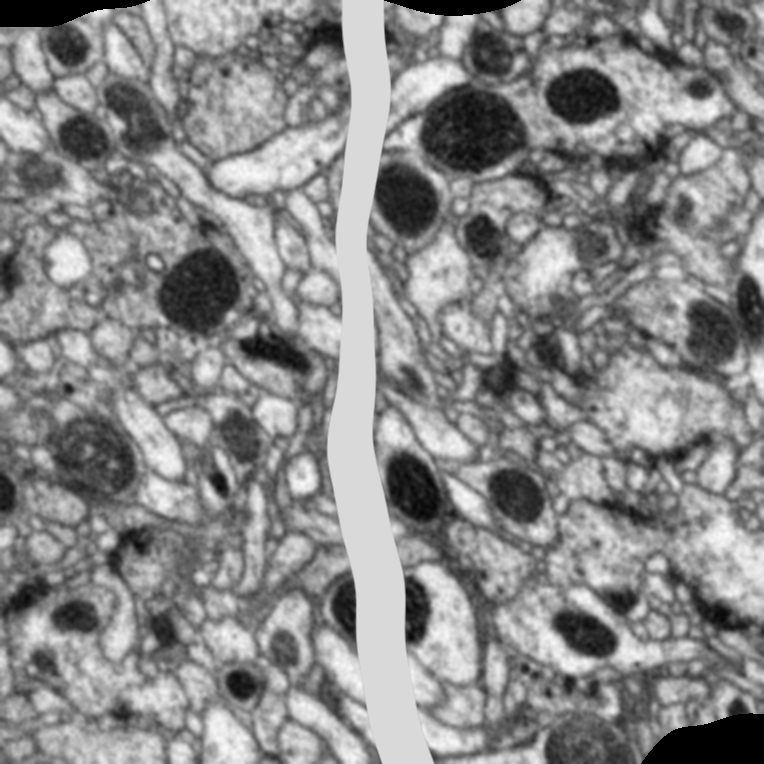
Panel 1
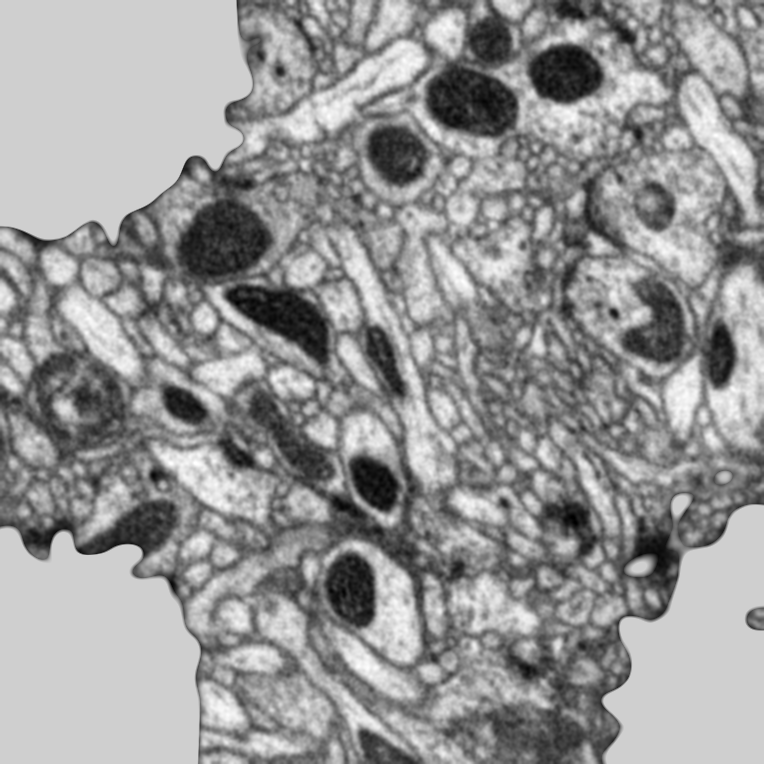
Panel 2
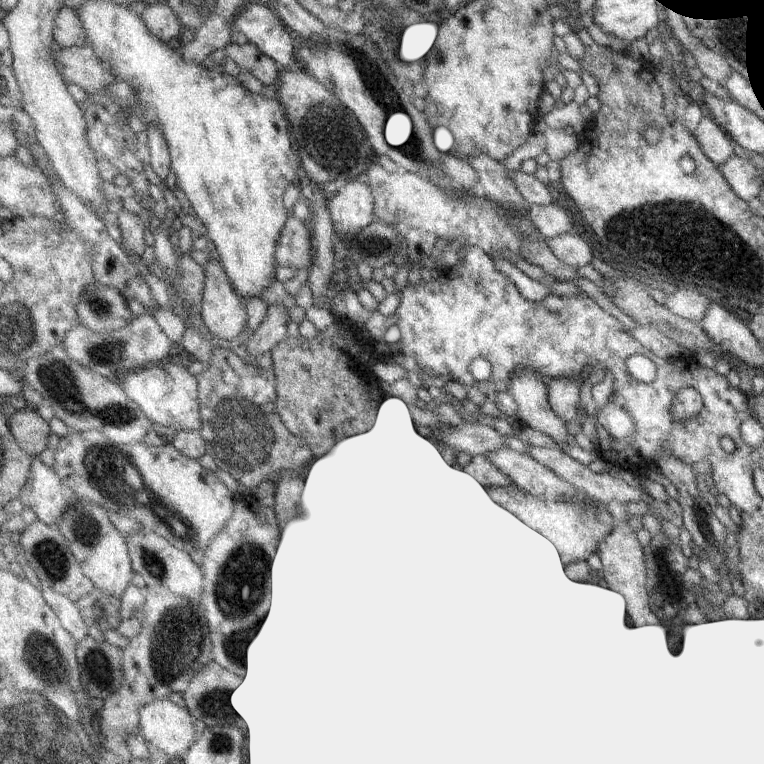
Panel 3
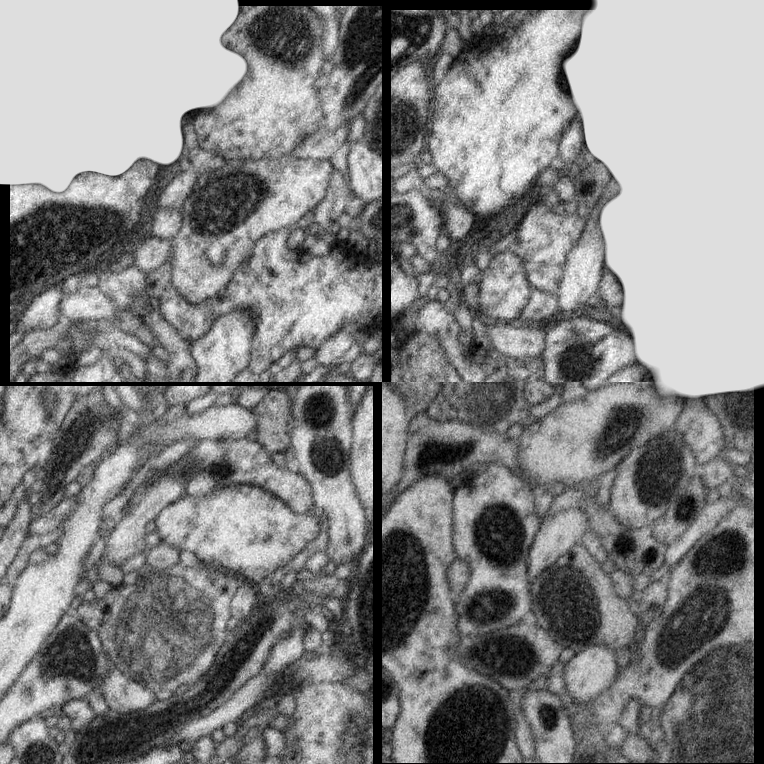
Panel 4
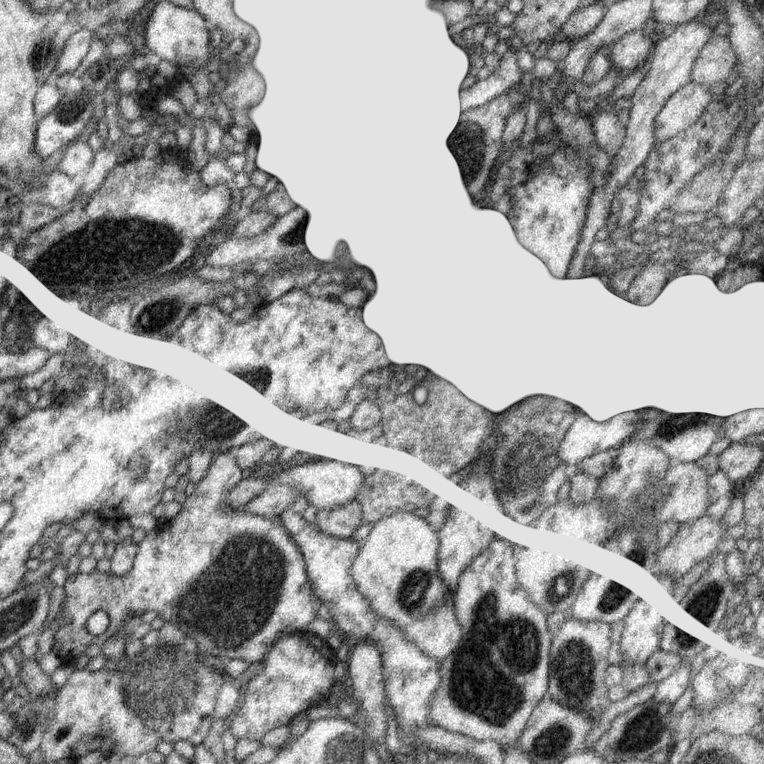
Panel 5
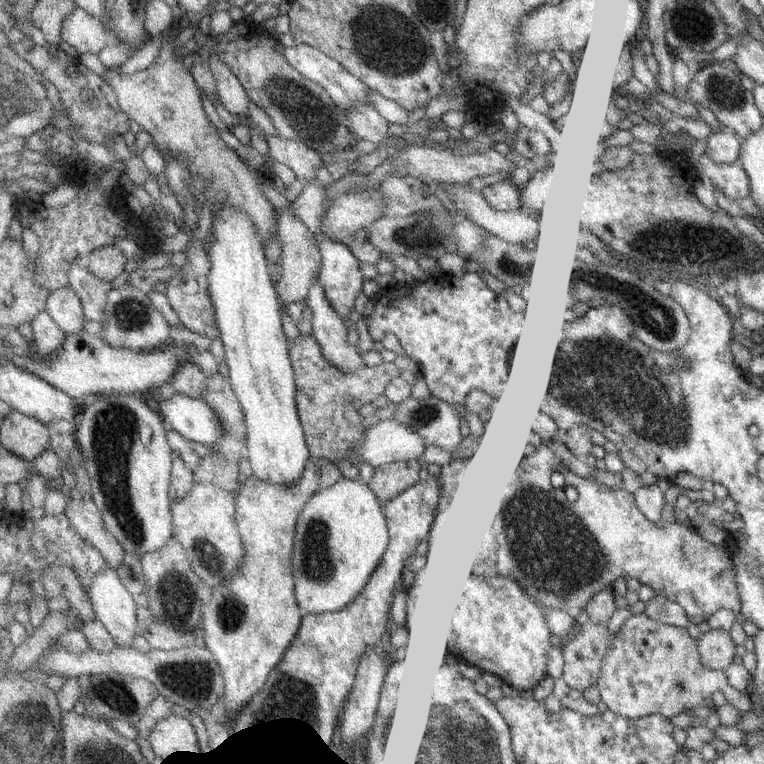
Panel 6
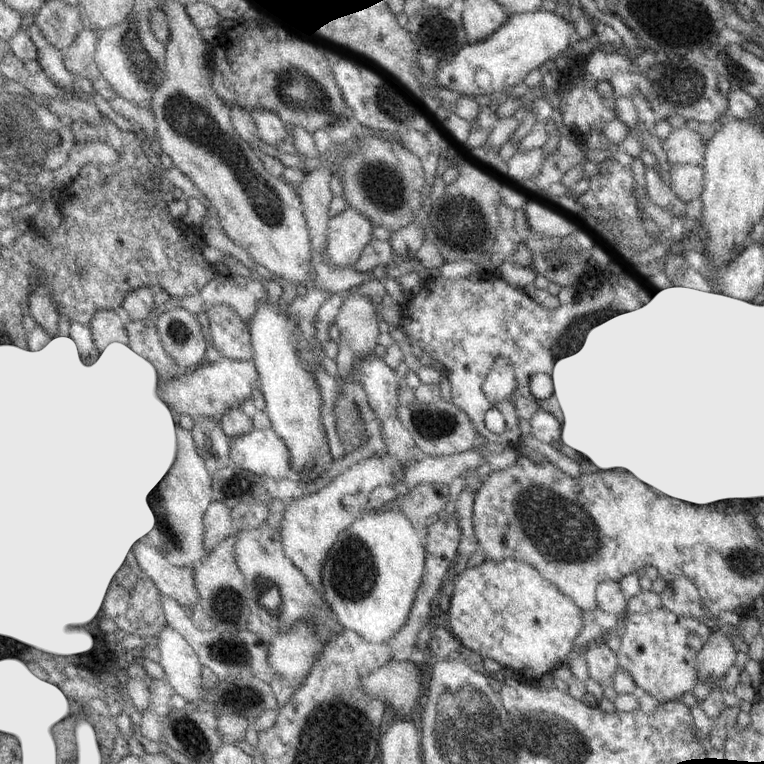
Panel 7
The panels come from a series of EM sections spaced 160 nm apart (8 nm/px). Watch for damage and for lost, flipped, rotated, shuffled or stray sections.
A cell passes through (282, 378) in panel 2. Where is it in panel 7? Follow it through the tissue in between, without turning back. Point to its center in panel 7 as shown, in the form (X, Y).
(219, 389)

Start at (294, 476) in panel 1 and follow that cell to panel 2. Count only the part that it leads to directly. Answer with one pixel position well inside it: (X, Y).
(324, 430)

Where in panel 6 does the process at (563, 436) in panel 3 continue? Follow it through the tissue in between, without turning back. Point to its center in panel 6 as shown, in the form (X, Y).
(564, 553)

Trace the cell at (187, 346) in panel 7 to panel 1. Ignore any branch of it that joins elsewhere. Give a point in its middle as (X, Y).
(208, 368)

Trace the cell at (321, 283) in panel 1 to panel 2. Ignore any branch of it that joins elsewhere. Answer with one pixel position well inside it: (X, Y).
(312, 268)

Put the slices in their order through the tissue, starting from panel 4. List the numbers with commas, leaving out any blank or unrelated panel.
4, 3, 5, 6, 7, 1, 2

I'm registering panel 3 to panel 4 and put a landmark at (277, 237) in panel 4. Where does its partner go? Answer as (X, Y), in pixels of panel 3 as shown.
(457, 253)

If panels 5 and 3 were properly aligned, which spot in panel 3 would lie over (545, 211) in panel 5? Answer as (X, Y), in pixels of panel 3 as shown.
(236, 179)

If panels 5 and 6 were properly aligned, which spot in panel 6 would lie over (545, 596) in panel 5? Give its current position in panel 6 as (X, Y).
(199, 546)

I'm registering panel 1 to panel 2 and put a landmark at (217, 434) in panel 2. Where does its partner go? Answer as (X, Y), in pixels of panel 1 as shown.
(227, 479)

